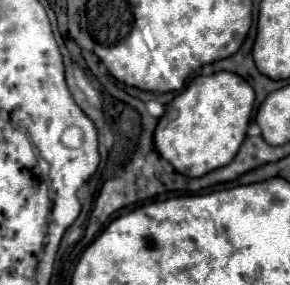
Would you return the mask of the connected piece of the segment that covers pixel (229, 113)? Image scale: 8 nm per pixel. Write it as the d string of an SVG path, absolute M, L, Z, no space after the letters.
M230 71L208 77L196 75L188 87L166 105L166 113L154 129L154 147L178 173L202 177L234 159L246 137L252 105L254 89L240 75Z

